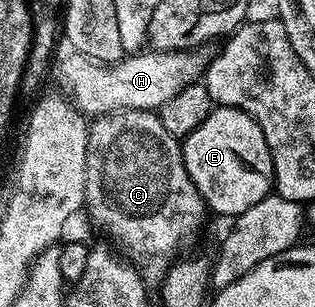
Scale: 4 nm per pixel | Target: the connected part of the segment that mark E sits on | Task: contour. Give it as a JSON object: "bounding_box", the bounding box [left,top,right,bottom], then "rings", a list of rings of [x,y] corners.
{"bounding_box":[181,107,274,219],"rings":[[[214,107],[207,119],[181,141],[181,154],[187,175],[191,175],[191,183],[195,183],[206,206],[228,219],[236,219],[247,207],[255,207],[274,192],[267,139],[263,139],[259,123],[241,109]]]}

